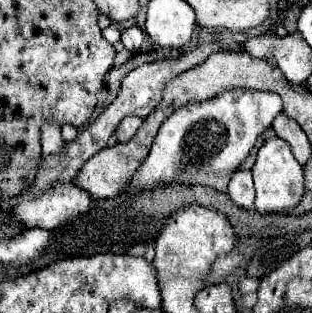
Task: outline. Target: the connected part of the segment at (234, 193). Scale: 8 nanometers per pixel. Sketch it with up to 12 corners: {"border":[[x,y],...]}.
{"border":[[235,171],[229,197],[243,209],[255,209],[251,171]]}

